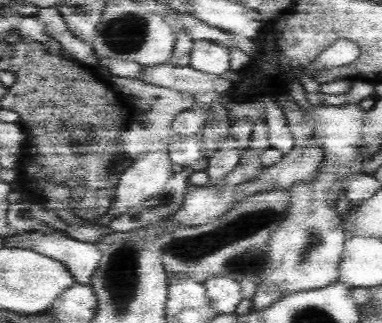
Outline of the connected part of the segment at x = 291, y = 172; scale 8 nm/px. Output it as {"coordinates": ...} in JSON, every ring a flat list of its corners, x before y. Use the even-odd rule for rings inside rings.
{"coordinates":[[315,132,311,133,314,137,314,146,308,145,308,147,294,147,292,151,282,157,280,163,266,167,258,177,250,179,250,181,245,181,236,185,236,197,238,199,243,199,249,195,254,195,255,193,260,193,264,191,272,191,277,189,289,189,291,183,296,183,298,180,308,179,321,165,322,158,324,157,323,148,320,147,320,139,316,137]]}

